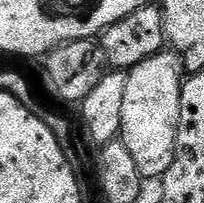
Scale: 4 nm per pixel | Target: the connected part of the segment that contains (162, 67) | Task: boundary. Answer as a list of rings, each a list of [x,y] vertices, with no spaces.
[[[171,51],[155,53],[150,59],[127,70],[119,140],[123,141],[126,151],[130,151],[143,178],[163,178],[164,173],[170,171],[170,163],[174,163],[182,107],[182,76],[179,72],[178,58]]]

